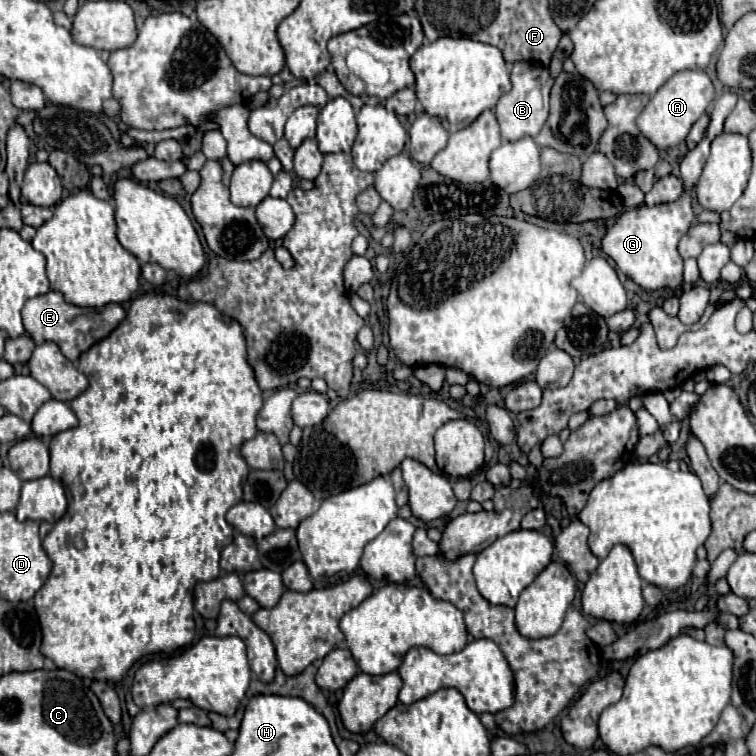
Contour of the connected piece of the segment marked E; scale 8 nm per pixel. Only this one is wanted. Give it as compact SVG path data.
M48 292L44 296L36 296L28 300L28 304L24 304L22 308L24 328L32 336L32 340L36 344L48 340L56 342L64 352L64 356L68 356L68 360L72 362L76 362L82 352L86 352L92 344L96 344L96 340L108 336L108 332L112 332L112 328L116 328L116 324L120 324L124 316L126 312L120 304L106 304L104 308L76 308L74 304L68 304L60 292Z

